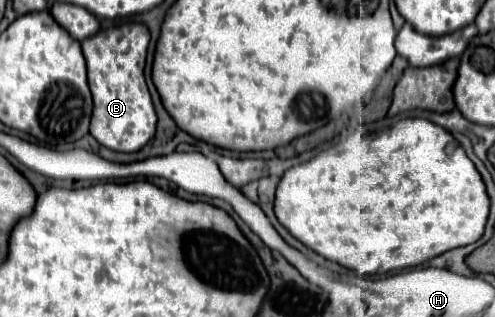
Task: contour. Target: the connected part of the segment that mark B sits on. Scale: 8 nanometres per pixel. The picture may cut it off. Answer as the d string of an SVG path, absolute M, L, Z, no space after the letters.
M120 23L82 41L88 85L94 99L90 135L112 151L138 151L156 133L156 113L144 81L150 33L144 23Z

